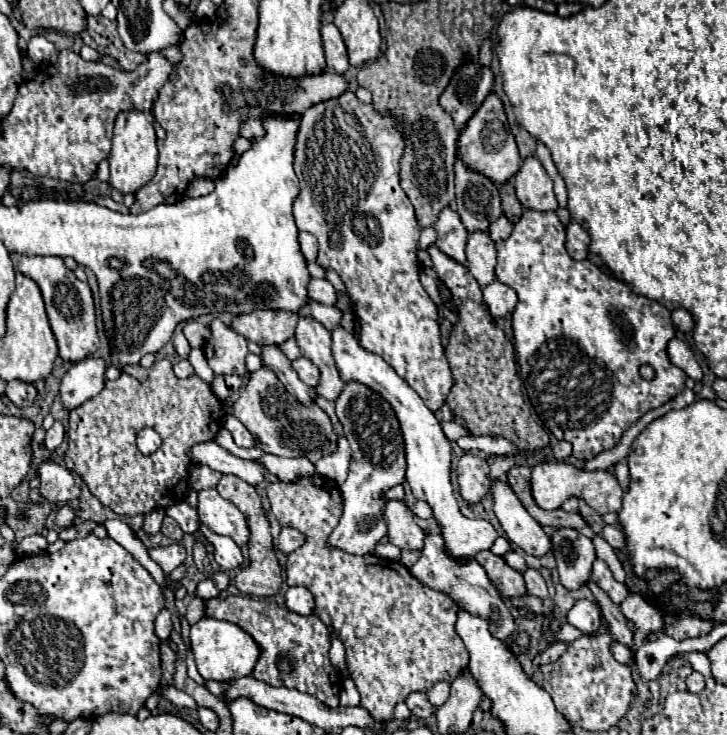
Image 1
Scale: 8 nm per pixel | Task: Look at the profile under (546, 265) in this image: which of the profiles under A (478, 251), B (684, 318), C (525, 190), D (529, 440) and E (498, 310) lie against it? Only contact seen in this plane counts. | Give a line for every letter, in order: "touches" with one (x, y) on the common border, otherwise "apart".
A: touches (496, 260)
B: touches (671, 321)
C: touches (539, 211)
D: touches (517, 366)
E: touches (515, 293)

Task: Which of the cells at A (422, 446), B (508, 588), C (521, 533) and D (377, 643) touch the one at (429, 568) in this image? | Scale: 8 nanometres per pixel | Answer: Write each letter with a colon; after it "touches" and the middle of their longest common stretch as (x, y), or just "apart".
A: touches (451, 556)
B: touches (488, 576)
C: apart
D: touches (433, 588)

